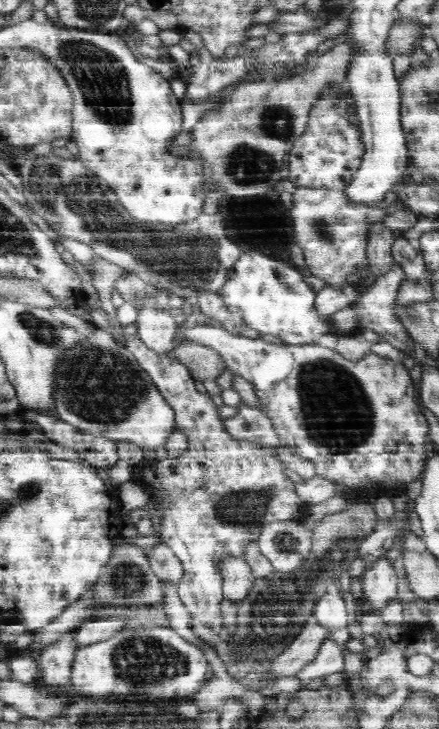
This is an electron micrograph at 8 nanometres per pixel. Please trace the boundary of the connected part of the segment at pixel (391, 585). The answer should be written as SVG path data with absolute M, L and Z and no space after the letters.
M384 556L367 567L360 578L363 583L364 601L372 610L383 609L390 601L397 598L398 580L393 562Z

